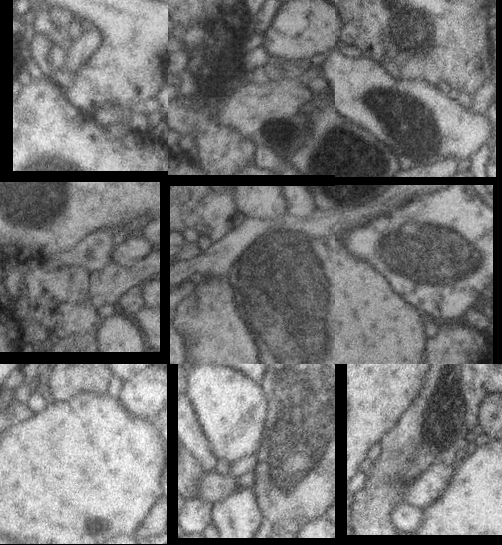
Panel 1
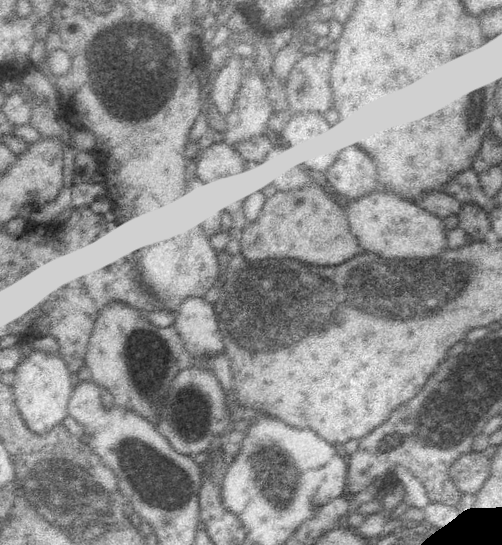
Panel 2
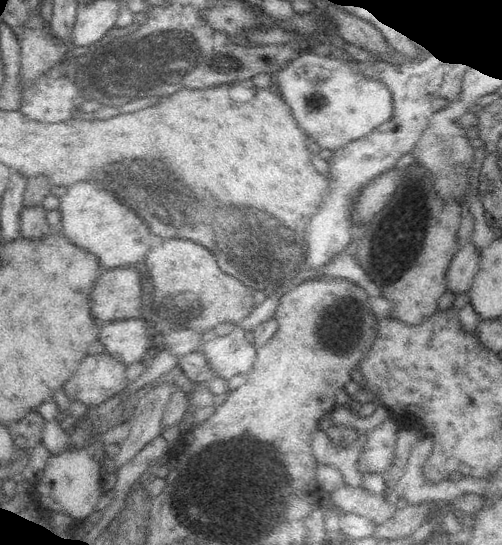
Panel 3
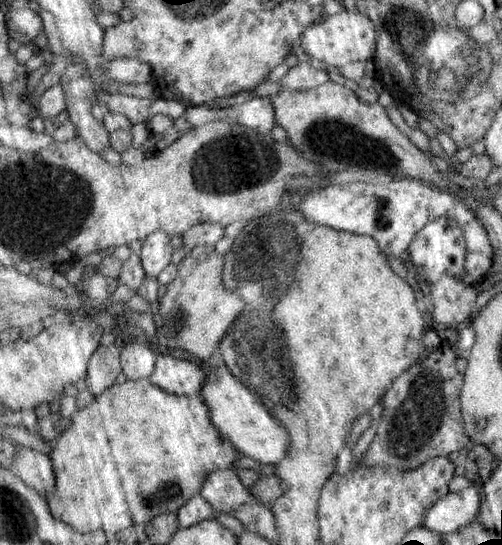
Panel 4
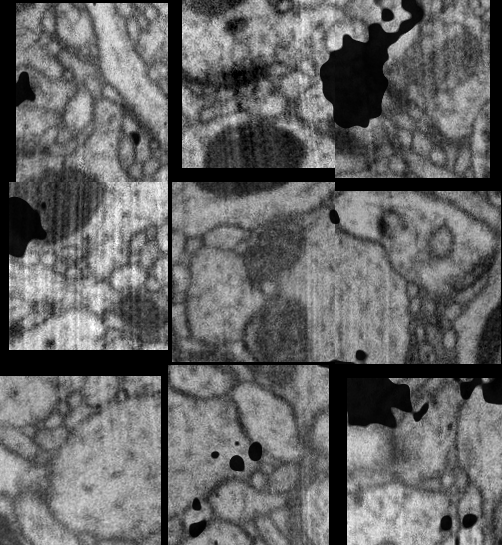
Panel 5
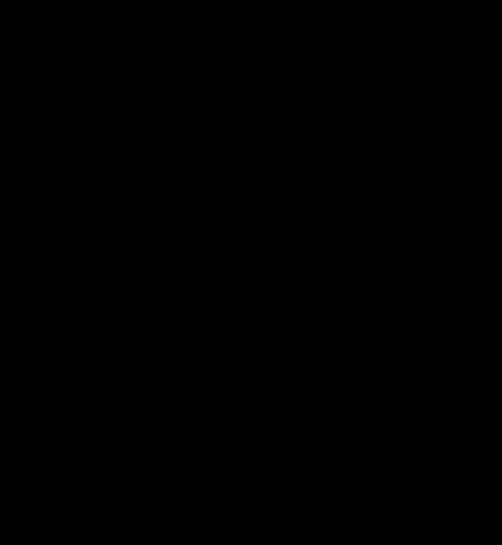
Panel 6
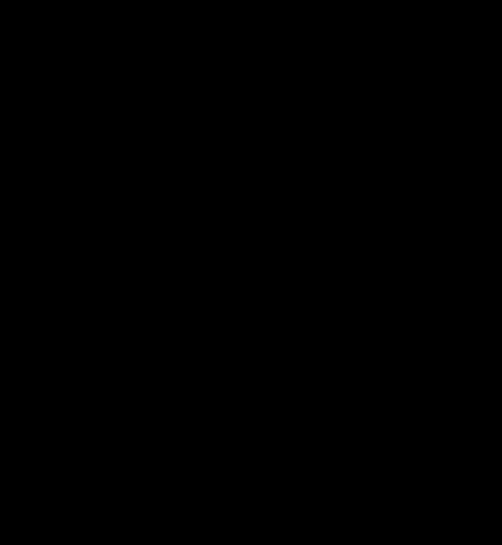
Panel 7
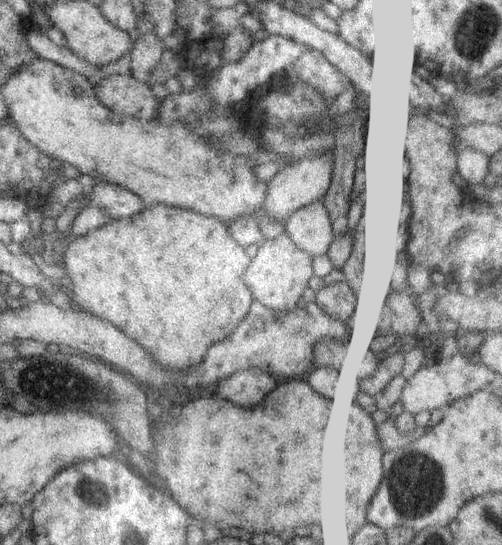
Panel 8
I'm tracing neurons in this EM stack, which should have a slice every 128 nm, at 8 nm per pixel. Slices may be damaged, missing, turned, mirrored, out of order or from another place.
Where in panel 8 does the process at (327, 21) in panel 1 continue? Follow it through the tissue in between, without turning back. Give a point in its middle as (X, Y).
(89, 34)

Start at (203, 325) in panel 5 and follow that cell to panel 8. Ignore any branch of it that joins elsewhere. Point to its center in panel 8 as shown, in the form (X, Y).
(278, 275)

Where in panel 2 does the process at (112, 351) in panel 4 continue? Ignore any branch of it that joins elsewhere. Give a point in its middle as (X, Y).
(308, 88)

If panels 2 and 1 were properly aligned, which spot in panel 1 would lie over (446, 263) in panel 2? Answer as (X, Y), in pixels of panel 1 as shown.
(276, 450)

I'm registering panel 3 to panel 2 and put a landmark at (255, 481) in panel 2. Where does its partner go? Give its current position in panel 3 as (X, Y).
(365, 110)

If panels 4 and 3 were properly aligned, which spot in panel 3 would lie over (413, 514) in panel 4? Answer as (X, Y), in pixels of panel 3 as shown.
(80, 43)

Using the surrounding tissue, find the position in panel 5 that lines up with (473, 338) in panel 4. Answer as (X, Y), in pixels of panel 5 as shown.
(455, 343)

